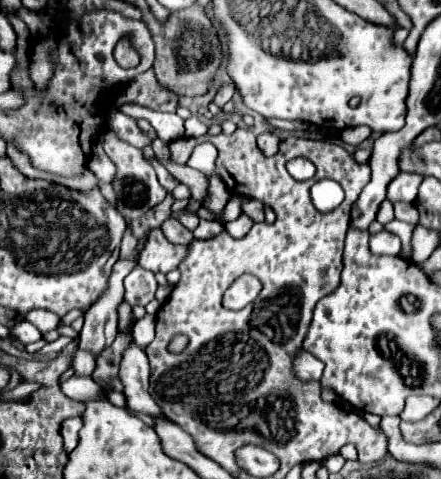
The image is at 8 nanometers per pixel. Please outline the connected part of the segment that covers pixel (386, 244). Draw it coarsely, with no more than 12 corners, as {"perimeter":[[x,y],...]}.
{"perimeter":[[388,230],[370,236],[370,252],[398,254],[400,238]]}

